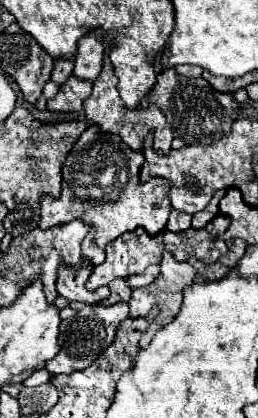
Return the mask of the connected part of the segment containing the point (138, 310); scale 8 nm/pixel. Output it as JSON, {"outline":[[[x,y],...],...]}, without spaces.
{"outline":[[[134,289],[128,305],[130,305],[130,317],[138,319],[150,313],[150,307],[154,307],[154,299],[142,299],[142,295],[138,295],[138,289]]]}

